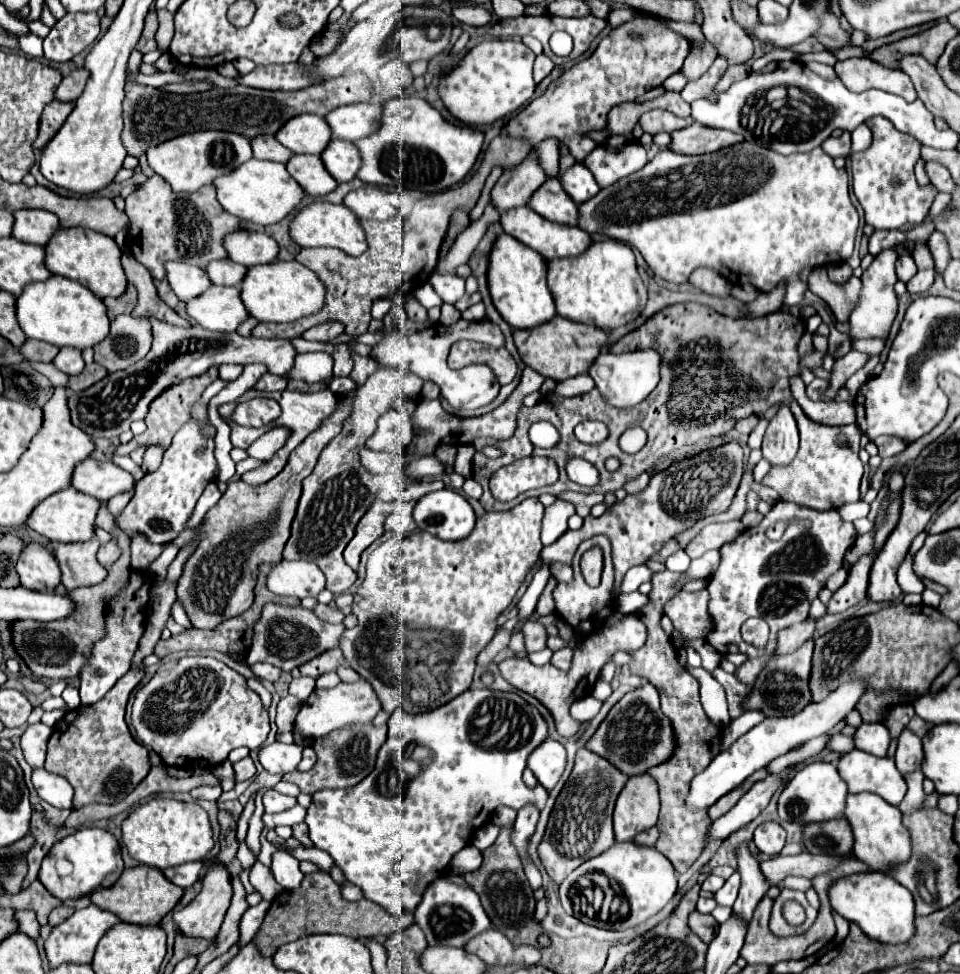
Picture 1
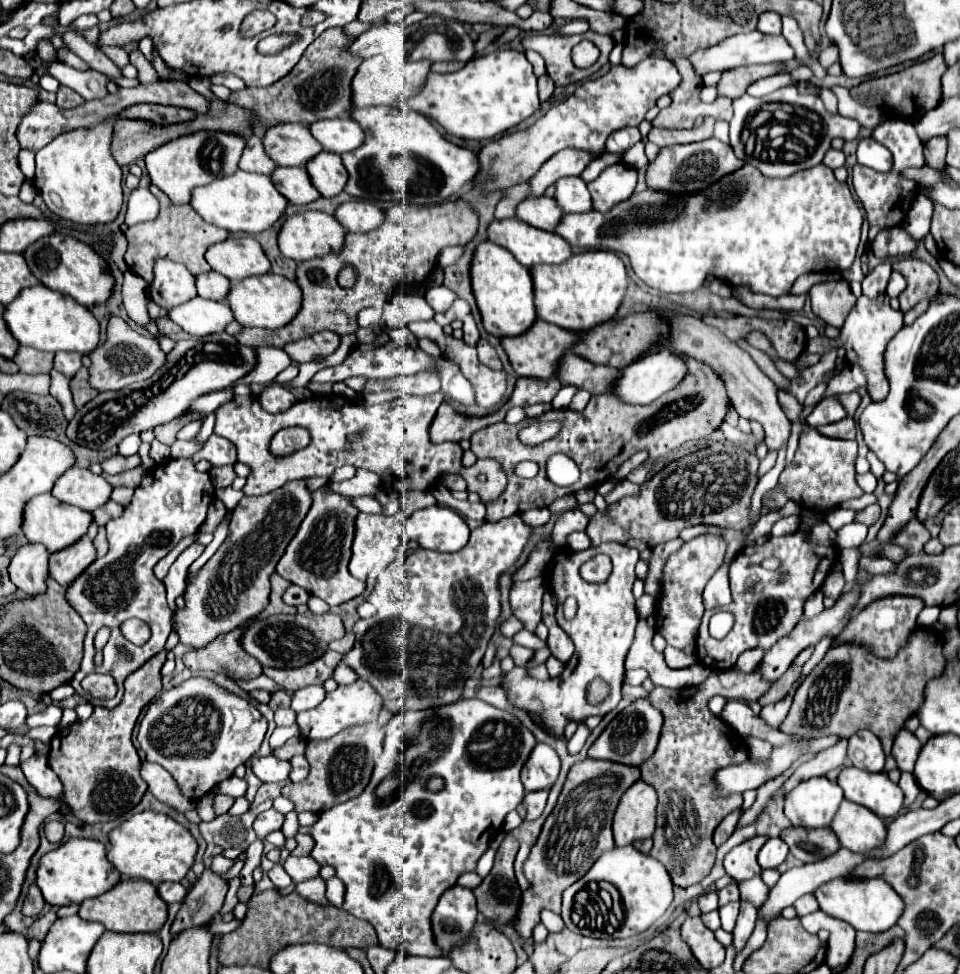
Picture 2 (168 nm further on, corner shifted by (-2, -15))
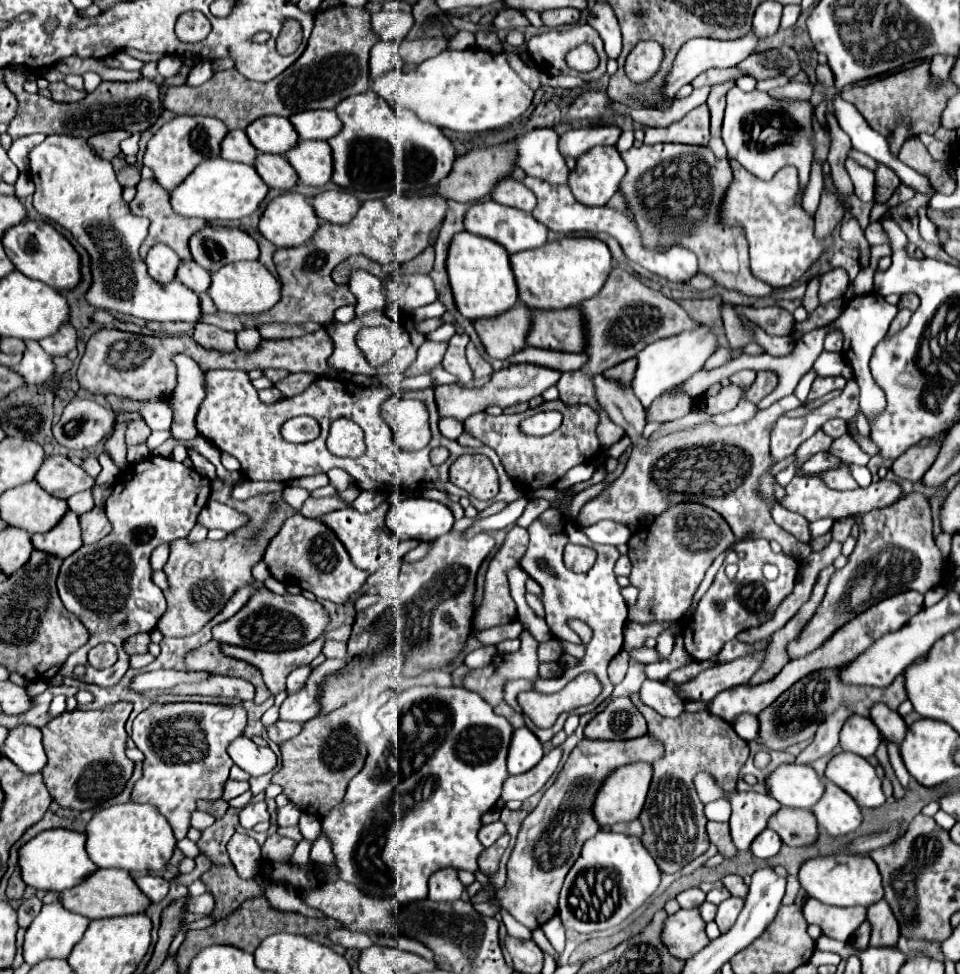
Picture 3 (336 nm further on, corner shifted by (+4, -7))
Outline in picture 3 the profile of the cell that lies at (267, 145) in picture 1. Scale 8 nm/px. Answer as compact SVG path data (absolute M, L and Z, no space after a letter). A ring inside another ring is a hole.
M234 129L228 133L228 137L224 137L220 157L228 161L240 161L246 165L254 165L258 153L260 151L250 143L248 135L242 129Z

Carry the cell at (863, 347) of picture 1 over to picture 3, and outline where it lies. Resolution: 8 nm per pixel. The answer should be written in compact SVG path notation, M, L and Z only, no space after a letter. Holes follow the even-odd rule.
M816 377L814 383L812 383L812 389L810 389L810 395L808 395L808 401L812 399L818 399L834 389L842 389L846 385L846 379L844 377Z

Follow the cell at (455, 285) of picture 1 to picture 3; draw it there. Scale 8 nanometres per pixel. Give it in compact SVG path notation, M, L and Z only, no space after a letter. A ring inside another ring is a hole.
M402 275L402 277L388 277L386 281L386 295L388 305L396 305L400 309L414 311L416 307L434 303L438 299L436 285L428 275Z

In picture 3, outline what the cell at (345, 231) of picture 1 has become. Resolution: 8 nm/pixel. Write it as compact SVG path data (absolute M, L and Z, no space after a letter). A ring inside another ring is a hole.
M294 191L272 199L258 225L260 233L276 247L300 247L318 227L320 219L310 201Z

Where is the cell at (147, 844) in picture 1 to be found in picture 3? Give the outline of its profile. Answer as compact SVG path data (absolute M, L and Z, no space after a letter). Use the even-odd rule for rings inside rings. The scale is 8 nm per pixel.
M124 803L98 811L86 829L86 851L96 859L98 867L124 869L124 871L160 871L164 869L176 849L176 837L170 823L152 805Z

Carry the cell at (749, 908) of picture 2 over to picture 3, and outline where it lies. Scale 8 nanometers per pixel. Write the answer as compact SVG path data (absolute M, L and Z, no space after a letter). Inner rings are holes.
M726 875L726 877L722 879L722 885L730 891L732 897L746 899L746 895L748 895L748 885L746 885L746 883L742 881L742 877L738 877L738 875Z

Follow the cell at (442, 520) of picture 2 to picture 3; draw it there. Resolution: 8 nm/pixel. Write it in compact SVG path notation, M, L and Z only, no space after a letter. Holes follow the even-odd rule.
M410 497L390 507L386 525L396 535L406 535L408 539L418 541L434 541L452 531L454 515L438 501Z

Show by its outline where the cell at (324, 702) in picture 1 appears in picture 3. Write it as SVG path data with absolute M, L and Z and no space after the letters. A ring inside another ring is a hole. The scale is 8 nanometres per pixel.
M326 659L320 667L312 669L312 675L308 677L306 689L298 695L286 697L286 701L280 707L280 719L294 721L294 723L306 723L322 713L320 695L324 695L324 681L330 675L340 673L348 663L340 659Z

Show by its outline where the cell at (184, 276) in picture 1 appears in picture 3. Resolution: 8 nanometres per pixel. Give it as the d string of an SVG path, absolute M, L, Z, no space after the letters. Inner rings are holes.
M154 245L146 257L148 275L160 285L176 281L176 267L180 265L180 257L168 245Z

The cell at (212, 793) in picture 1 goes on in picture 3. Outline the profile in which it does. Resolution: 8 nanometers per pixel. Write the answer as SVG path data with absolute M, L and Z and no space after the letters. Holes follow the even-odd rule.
M194 811L192 813L192 827L196 827L196 829L206 829L206 827L210 827L214 823L214 817L212 815L208 815L208 813L204 813L204 811Z

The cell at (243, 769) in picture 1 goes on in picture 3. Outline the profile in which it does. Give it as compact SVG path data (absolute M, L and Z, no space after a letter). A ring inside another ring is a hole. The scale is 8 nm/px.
M200 799L196 805L198 805L200 811L208 811L208 813L214 815L214 817L222 817L222 815L226 813L226 809L228 809L228 803L226 803L224 799L214 799L214 801L204 801L204 799Z

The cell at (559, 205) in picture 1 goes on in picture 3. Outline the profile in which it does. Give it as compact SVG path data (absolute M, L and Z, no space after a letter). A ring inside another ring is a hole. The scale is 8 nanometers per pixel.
M512 177L500 181L500 187L496 187L496 191L492 191L492 199L500 205L508 205L508 207L514 207L514 209L520 209L526 213L532 213L536 207L536 195Z

